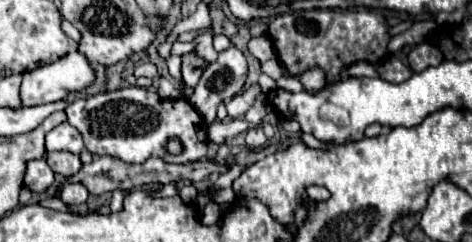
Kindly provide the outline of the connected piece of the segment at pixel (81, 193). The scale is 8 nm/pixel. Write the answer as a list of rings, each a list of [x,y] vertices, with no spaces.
[[[68,183],[62,193],[60,193],[60,199],[70,205],[70,207],[82,207],[88,199],[88,189],[82,185],[82,183]]]

